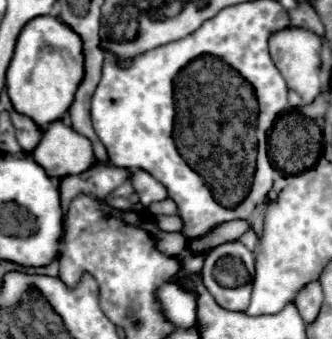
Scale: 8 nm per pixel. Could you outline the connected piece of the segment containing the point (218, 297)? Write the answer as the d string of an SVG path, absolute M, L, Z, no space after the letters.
M223 243L219 247L215 247L213 251L207 253L205 257L205 263L203 263L203 269L201 269L201 277L203 277L203 285L207 287L207 291L215 297L215 301L223 307L223 309L229 309L229 311L245 311L249 307L249 299L251 299L251 289L253 285L247 283L243 287L237 287L237 289L225 289L221 285L215 283L211 271L213 271L213 265L215 261L225 255L227 251L243 251L243 255L253 255L243 243Z

